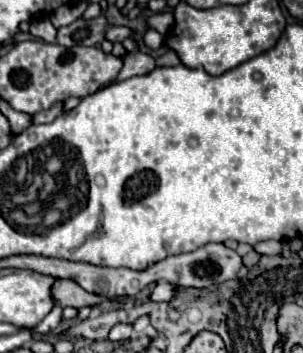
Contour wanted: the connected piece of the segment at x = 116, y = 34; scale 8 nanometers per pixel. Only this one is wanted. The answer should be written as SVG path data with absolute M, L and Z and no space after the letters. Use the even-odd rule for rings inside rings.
M110 27L110 29L106 31L104 39L116 43L116 41L124 41L128 35L130 35L130 29L128 29L128 27Z

